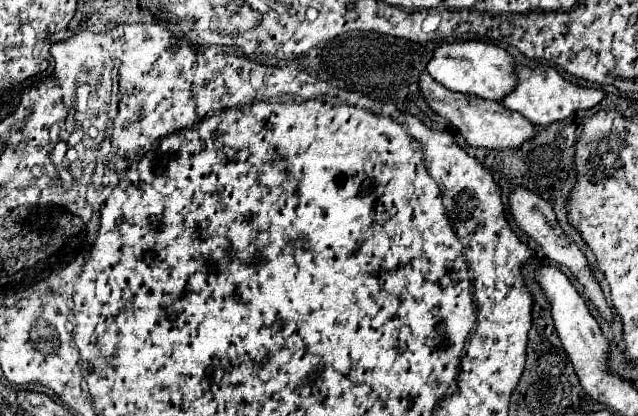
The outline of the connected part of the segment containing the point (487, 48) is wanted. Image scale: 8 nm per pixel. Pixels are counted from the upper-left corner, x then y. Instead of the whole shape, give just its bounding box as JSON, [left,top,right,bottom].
[427,39,517,101]

